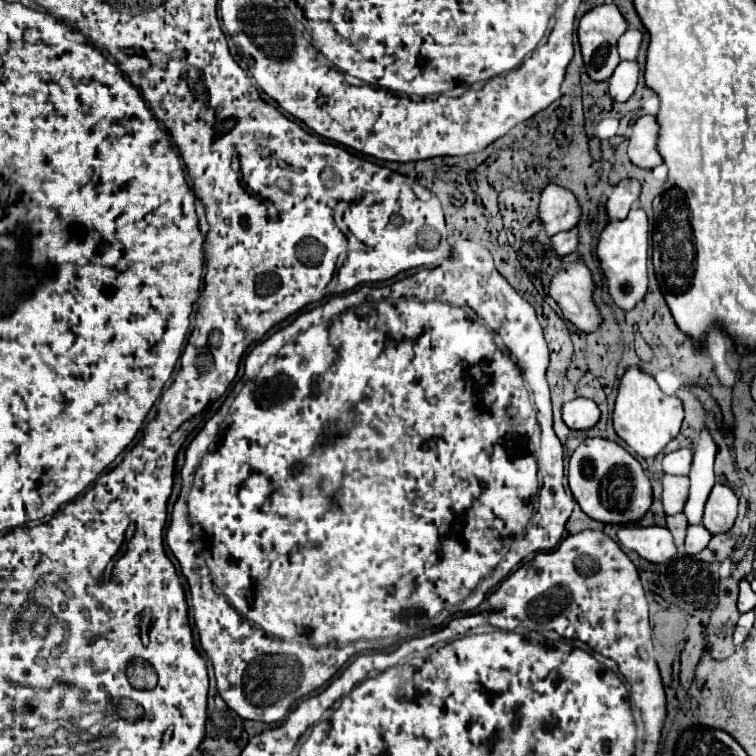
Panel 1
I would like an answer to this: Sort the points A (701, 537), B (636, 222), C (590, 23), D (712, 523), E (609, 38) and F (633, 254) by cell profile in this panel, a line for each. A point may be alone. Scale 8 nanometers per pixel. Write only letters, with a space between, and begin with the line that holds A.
A
B F
C E
D

